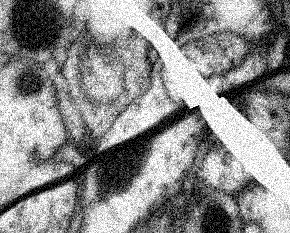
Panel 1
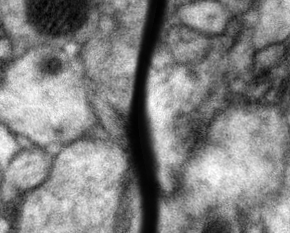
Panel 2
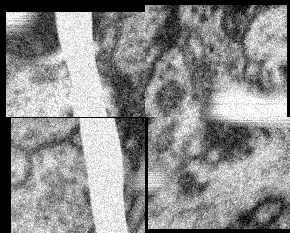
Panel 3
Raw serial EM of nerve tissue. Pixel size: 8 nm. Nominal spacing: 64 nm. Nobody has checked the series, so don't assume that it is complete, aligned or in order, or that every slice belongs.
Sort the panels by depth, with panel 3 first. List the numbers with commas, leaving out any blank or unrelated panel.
3, 2, 1

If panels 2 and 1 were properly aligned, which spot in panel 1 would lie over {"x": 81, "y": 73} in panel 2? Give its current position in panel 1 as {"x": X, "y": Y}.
{"x": 66, "y": 91}

